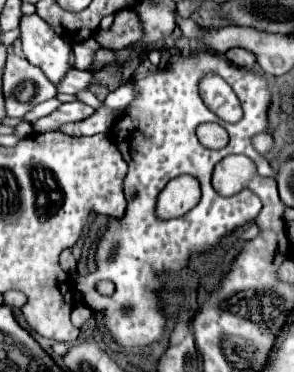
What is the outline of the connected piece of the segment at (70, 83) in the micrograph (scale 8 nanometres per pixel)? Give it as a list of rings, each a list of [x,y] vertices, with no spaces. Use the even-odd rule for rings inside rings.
[[[72,69],[70,75],[66,79],[62,79],[62,83],[58,85],[60,93],[70,93],[70,95],[76,95],[84,89],[90,89],[94,81],[94,73],[92,71],[78,71],[78,69]]]

